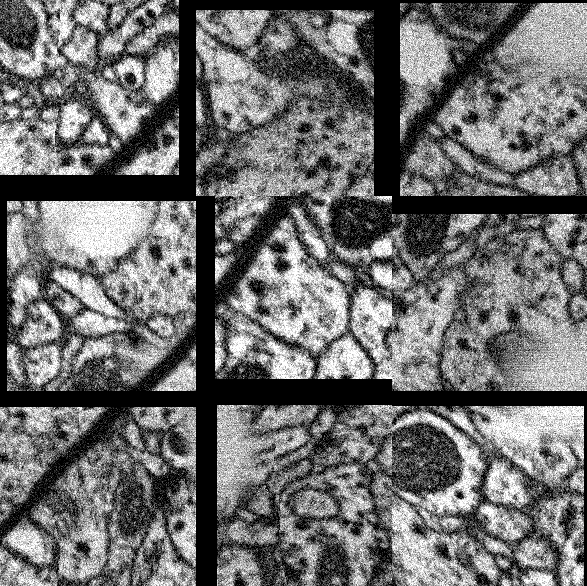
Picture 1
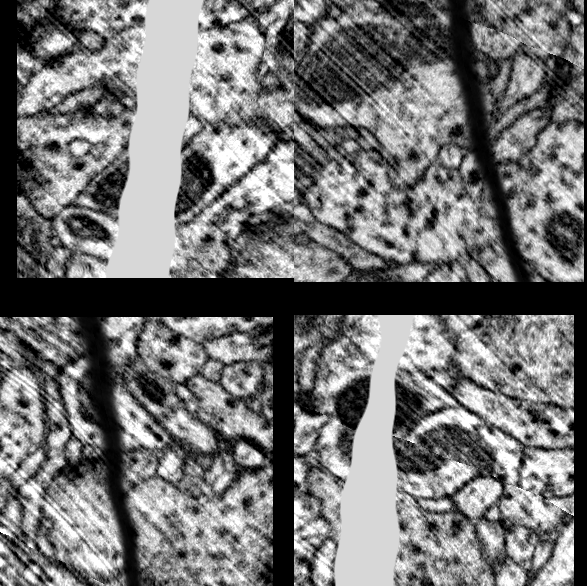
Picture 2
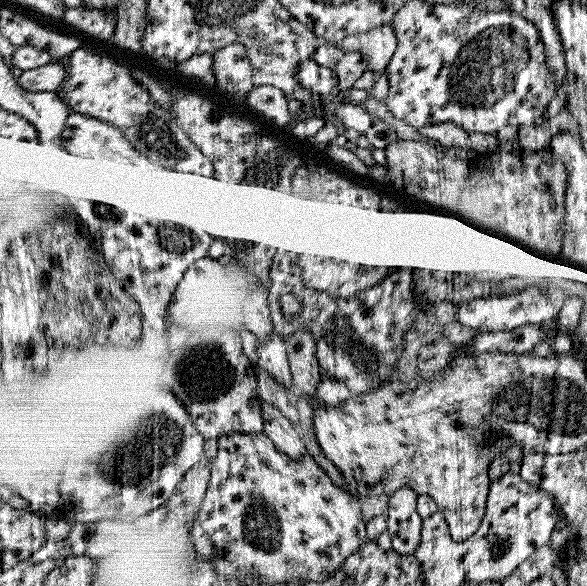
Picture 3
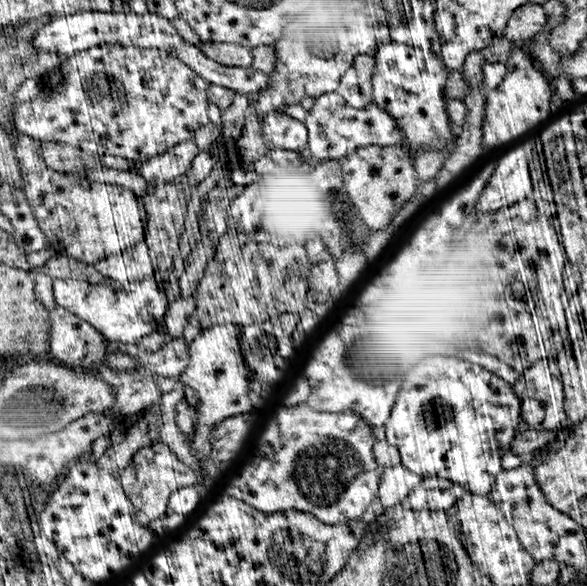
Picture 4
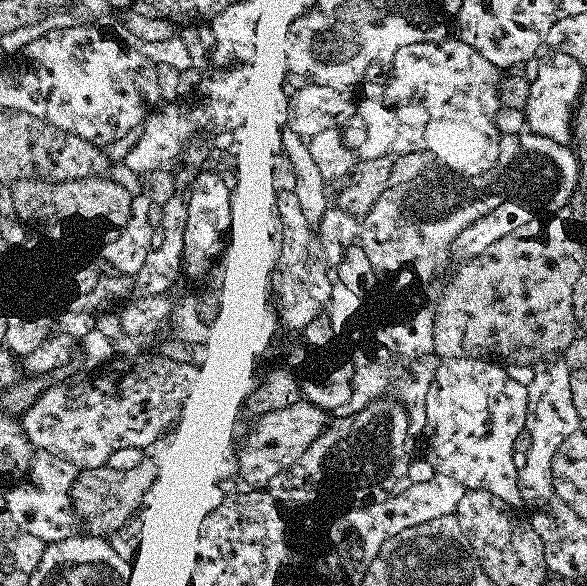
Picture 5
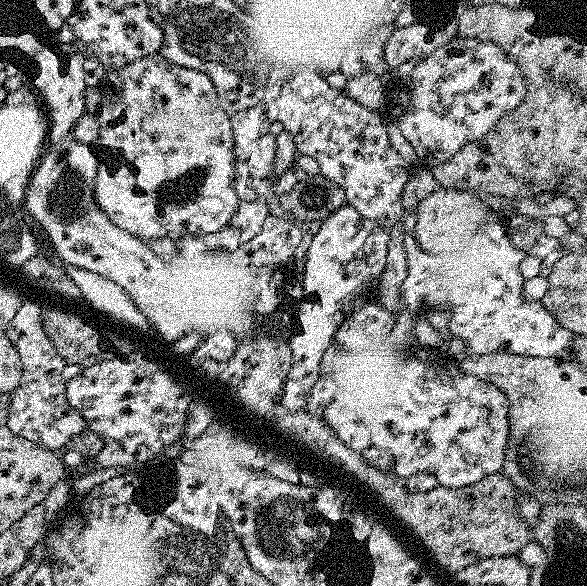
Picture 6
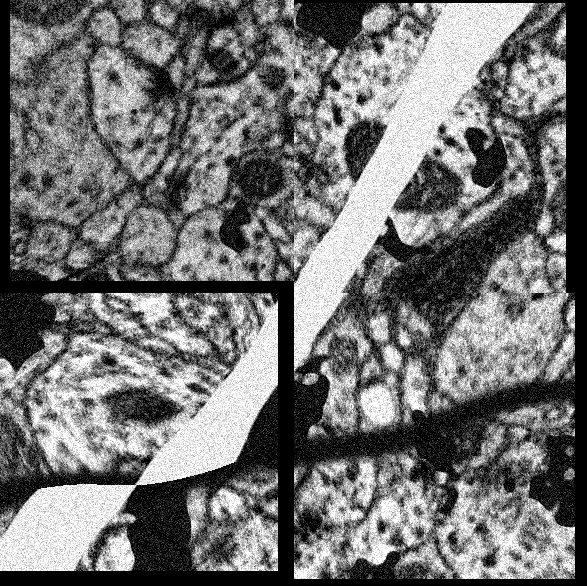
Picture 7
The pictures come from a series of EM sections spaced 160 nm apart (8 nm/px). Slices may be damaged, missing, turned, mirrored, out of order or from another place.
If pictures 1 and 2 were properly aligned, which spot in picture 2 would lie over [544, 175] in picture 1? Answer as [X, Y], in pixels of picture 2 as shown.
[443, 268]

